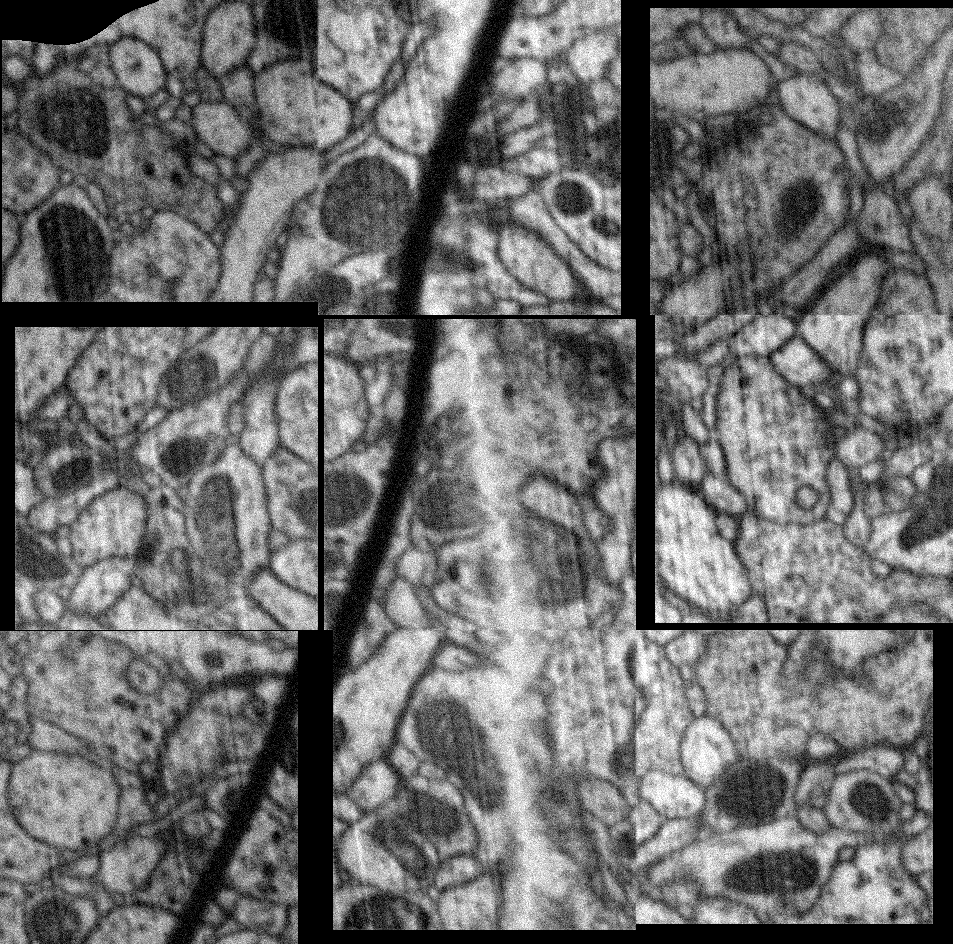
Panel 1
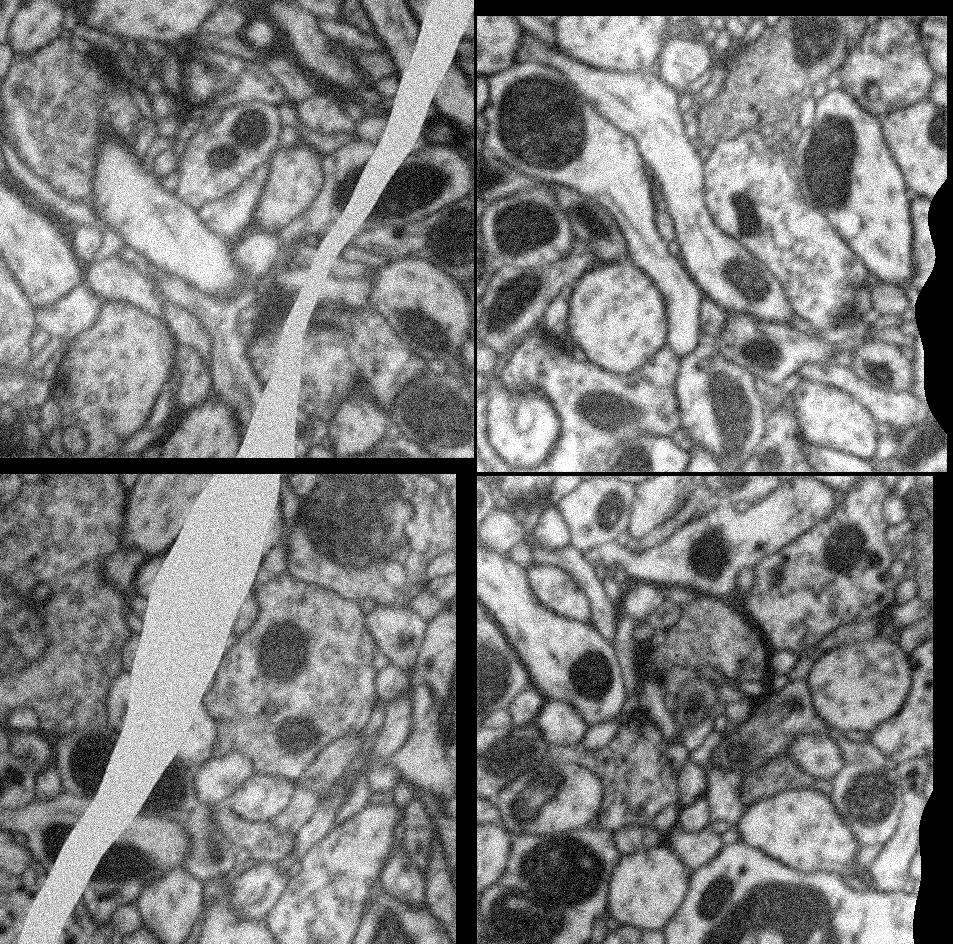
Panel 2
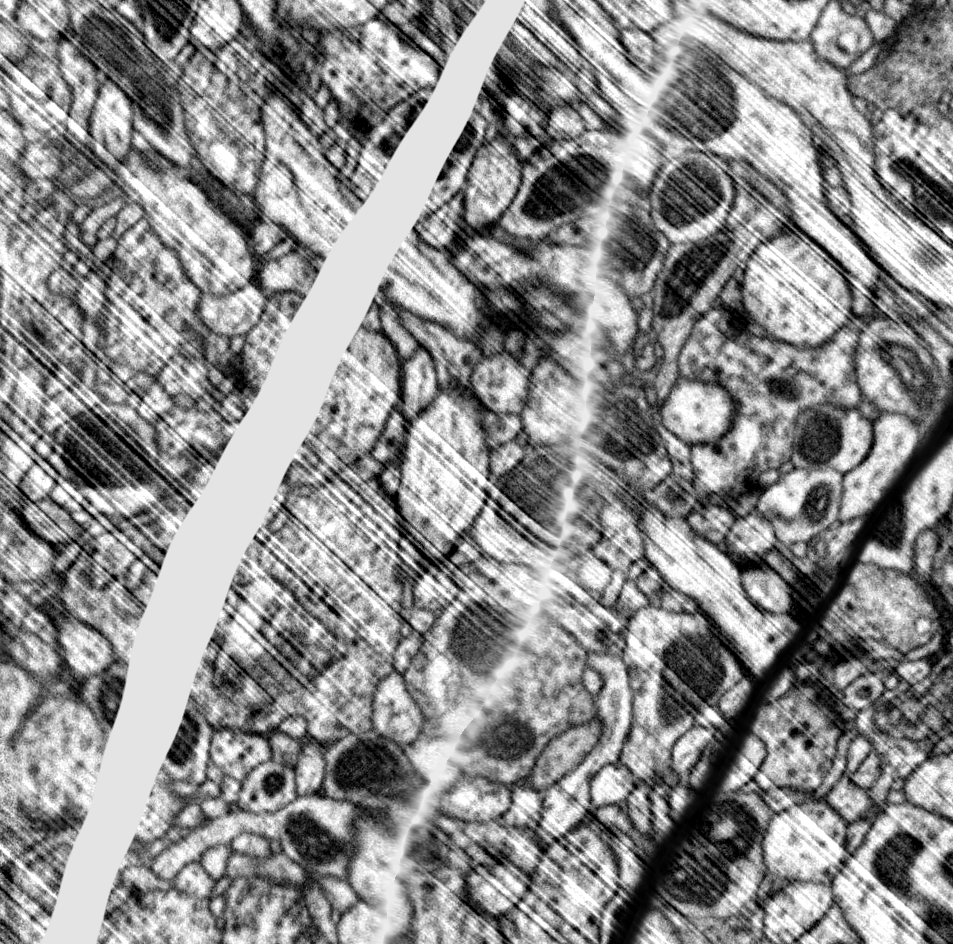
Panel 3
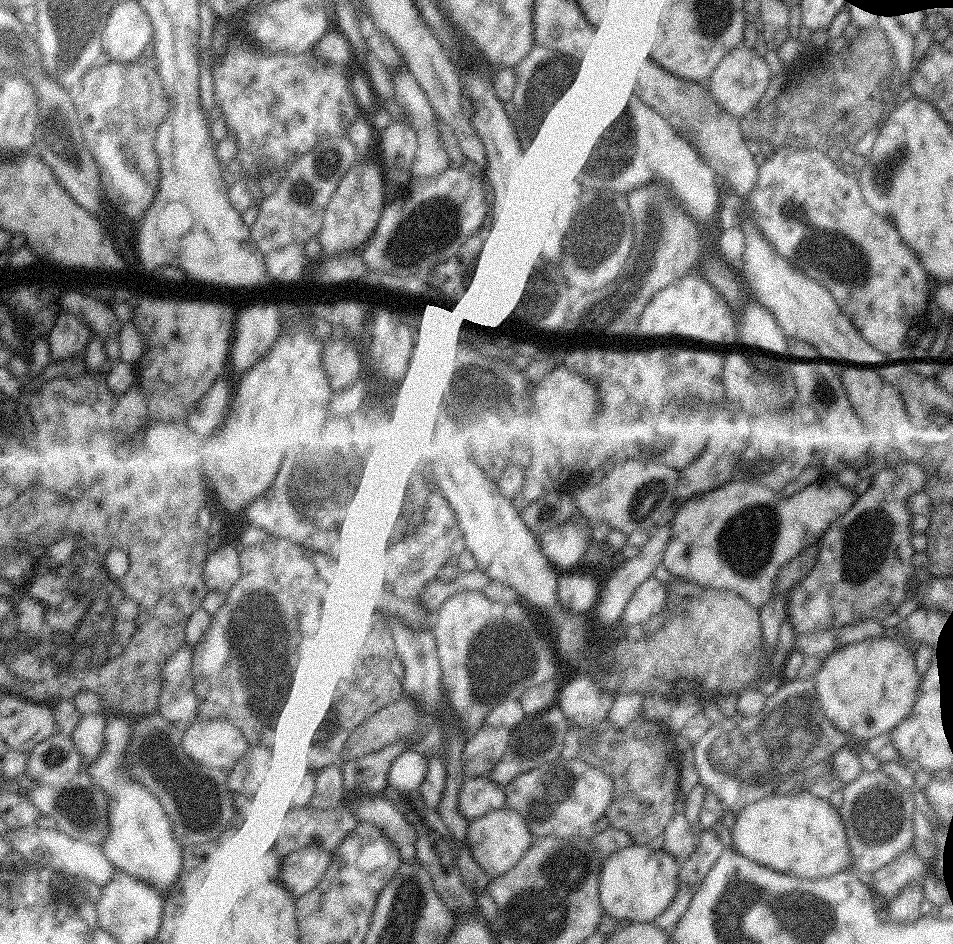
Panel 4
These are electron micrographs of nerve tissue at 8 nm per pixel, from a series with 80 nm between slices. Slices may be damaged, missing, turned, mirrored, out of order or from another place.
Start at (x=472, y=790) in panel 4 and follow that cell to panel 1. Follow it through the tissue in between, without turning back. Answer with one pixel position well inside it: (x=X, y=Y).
(x=458, y=870)

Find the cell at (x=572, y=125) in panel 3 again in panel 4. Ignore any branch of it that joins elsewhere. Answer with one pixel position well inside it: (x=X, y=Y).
(x=428, y=159)

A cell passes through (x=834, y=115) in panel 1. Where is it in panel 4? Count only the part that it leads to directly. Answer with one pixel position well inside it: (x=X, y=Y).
(x=127, y=30)

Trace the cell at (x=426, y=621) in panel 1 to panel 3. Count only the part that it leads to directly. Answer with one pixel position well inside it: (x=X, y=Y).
(x=712, y=523)

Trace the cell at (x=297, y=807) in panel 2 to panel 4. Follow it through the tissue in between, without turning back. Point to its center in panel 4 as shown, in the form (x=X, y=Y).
(x=329, y=787)

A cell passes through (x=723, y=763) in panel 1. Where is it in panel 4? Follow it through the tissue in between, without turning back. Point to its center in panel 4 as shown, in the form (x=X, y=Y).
(x=176, y=701)

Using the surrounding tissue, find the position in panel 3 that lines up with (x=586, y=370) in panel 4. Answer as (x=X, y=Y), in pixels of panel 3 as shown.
(x=704, y=381)

